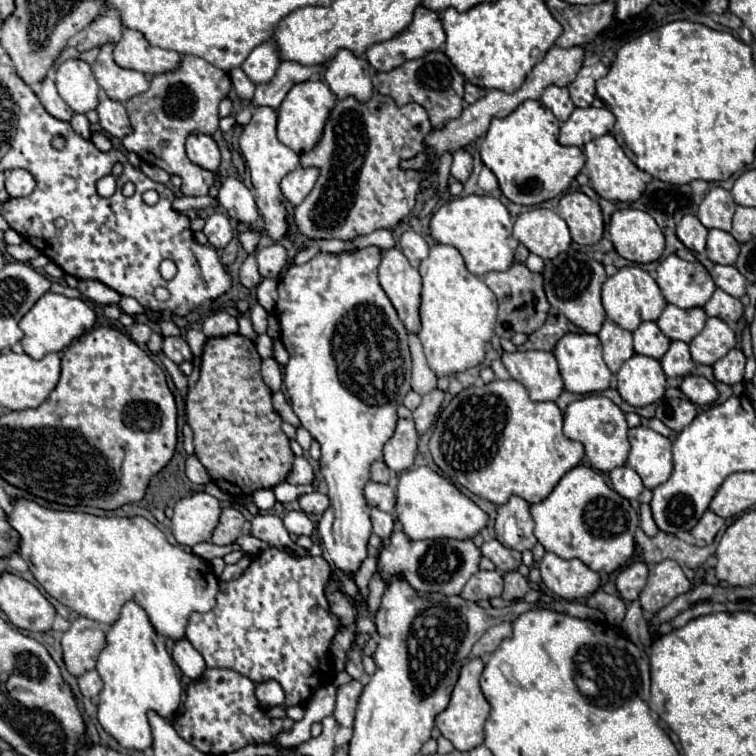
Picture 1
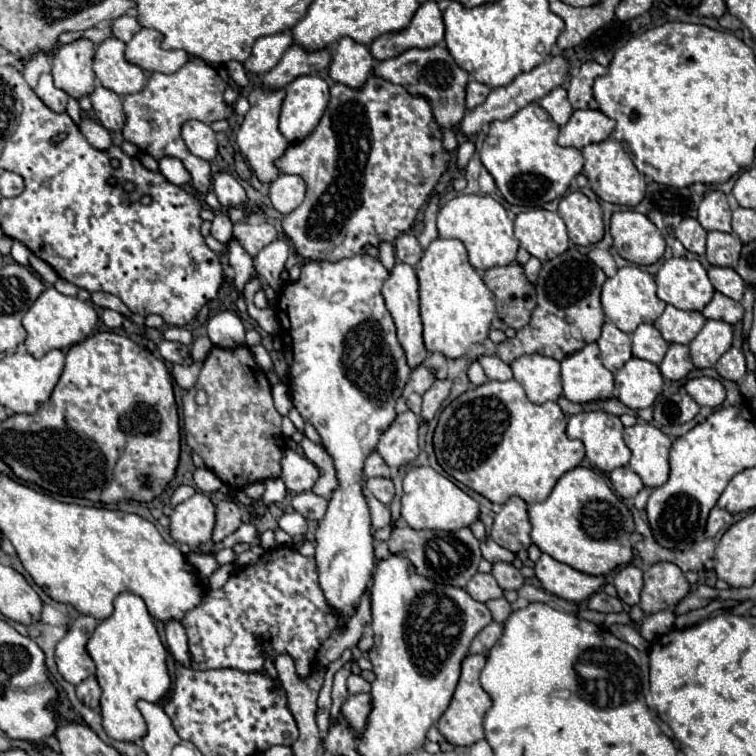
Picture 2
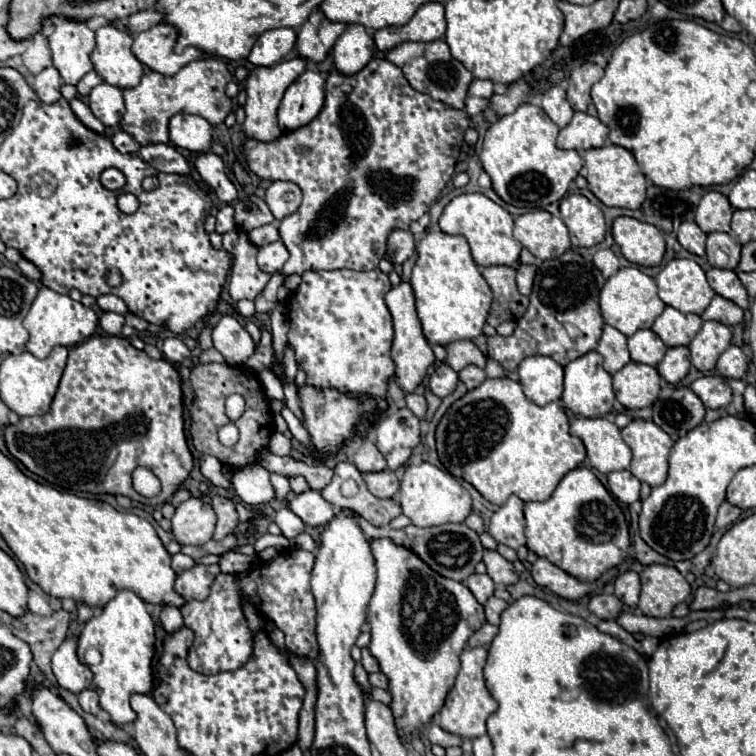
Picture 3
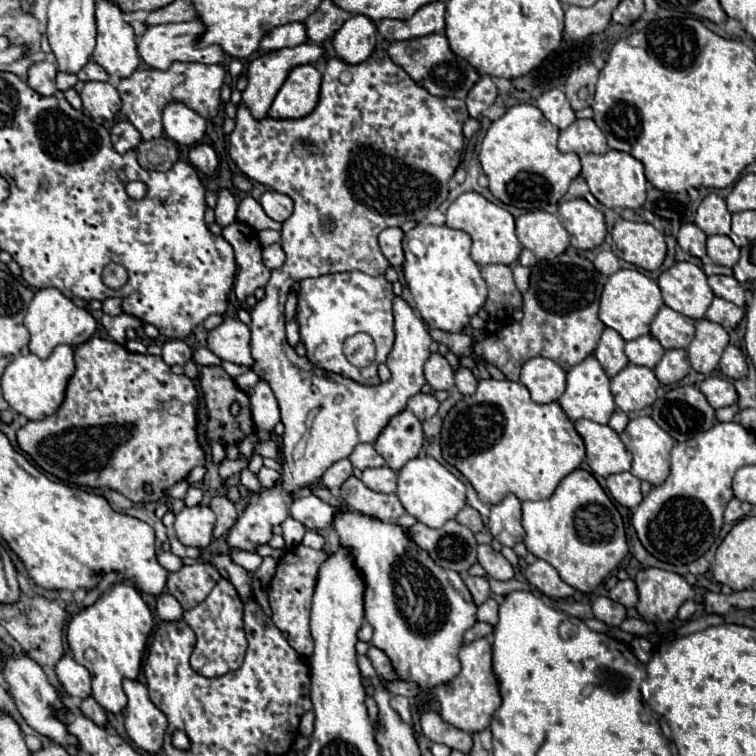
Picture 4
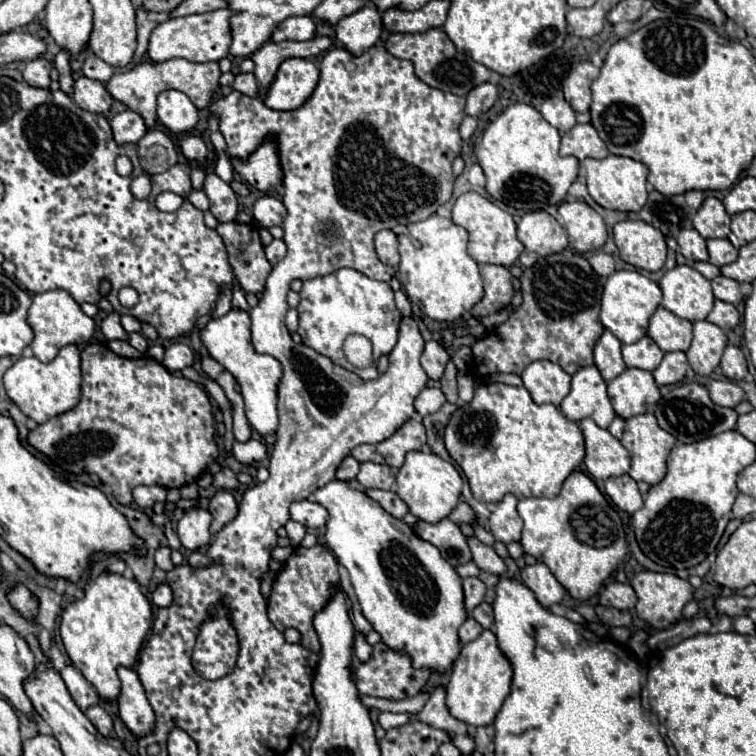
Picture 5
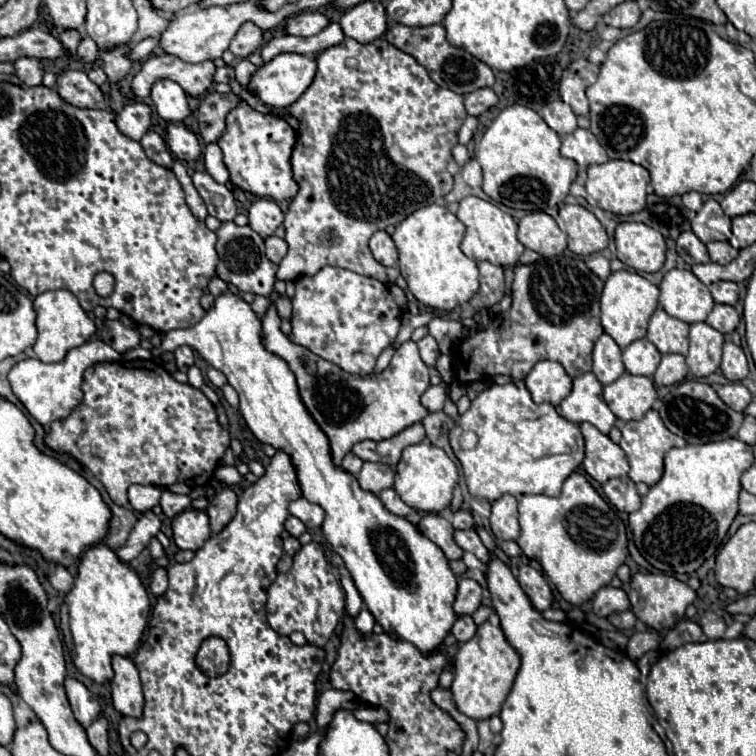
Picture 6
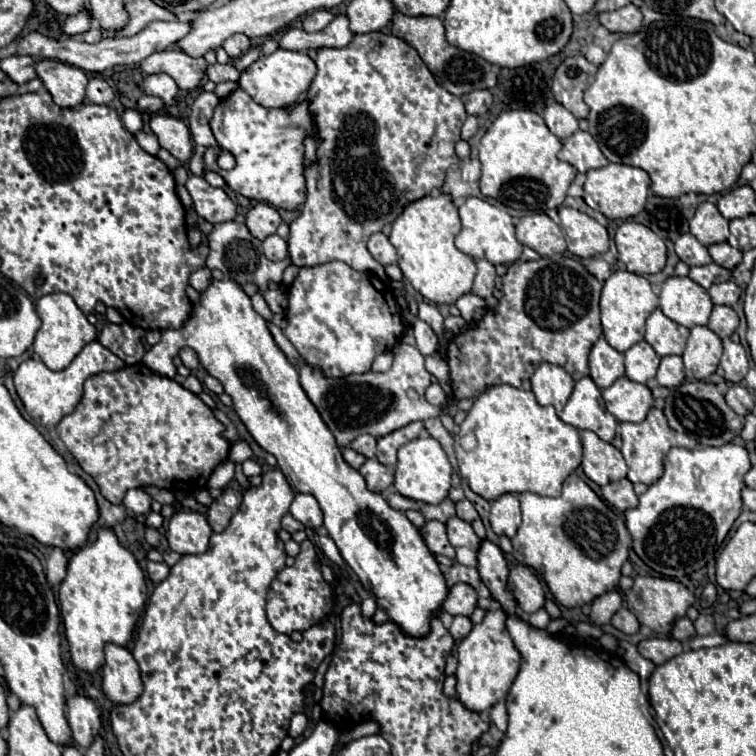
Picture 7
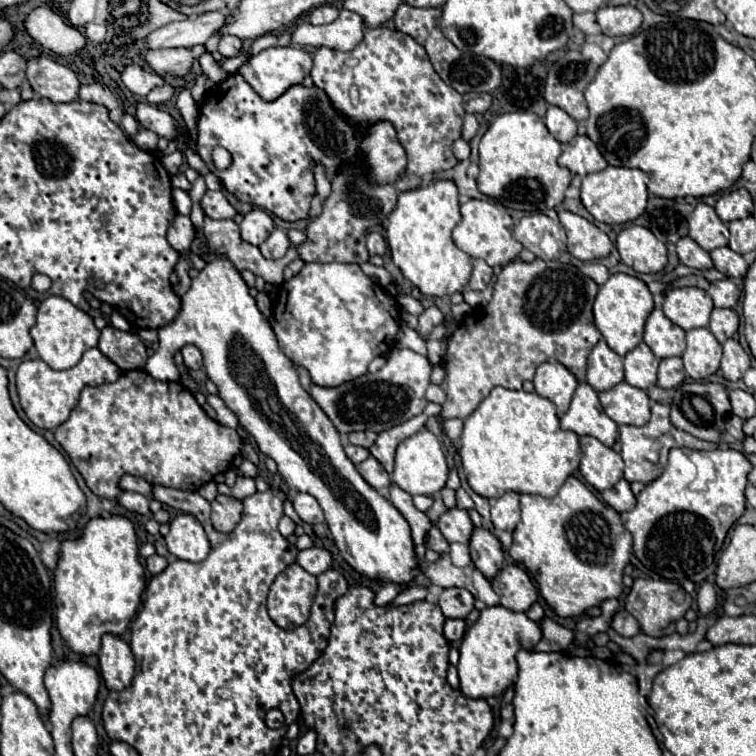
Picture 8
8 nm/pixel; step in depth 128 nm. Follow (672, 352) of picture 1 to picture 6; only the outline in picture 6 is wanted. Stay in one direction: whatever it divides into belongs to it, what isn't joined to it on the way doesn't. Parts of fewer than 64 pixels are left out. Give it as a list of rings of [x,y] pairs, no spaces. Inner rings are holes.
[[[664,354],[658,370],[654,372],[654,382],[658,386],[670,386],[670,384],[680,384],[686,378],[686,362],[682,354]]]

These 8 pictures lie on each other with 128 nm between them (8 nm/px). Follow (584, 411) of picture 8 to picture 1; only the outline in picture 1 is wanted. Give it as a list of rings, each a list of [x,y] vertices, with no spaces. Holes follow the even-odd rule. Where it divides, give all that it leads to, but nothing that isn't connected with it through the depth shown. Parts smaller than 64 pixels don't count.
[[[566,332],[554,346],[554,354],[560,366],[560,374],[564,380],[566,390],[574,394],[592,394],[592,392],[602,392],[610,386],[610,370],[602,360],[602,348],[600,340],[596,334],[576,334],[576,332]]]

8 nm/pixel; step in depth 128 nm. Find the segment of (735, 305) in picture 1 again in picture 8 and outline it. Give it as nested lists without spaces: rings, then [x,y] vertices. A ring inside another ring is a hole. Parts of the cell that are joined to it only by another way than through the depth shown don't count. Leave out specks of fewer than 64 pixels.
[[[714,308],[710,316],[710,332],[716,336],[716,340],[722,344],[728,338],[732,338],[738,330],[738,314],[730,308]]]

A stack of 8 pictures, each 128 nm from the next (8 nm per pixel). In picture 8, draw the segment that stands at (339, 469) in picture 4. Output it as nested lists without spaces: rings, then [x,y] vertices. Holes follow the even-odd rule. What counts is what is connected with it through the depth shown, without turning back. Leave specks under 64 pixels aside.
[[[352,444],[344,446],[344,452],[346,452],[346,456],[352,460],[352,464],[354,464],[354,466],[358,466],[360,462],[364,462],[364,460],[370,456],[370,452],[368,452],[366,448],[360,448],[360,446],[352,446]]]

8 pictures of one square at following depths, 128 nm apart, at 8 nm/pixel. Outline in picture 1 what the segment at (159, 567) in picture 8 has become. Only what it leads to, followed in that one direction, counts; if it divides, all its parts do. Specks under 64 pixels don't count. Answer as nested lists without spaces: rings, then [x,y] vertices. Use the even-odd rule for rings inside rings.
[[[186,638],[176,642],[172,658],[188,678],[192,678],[194,682],[198,682],[202,678],[202,674],[206,670],[206,662],[204,662],[202,654]]]

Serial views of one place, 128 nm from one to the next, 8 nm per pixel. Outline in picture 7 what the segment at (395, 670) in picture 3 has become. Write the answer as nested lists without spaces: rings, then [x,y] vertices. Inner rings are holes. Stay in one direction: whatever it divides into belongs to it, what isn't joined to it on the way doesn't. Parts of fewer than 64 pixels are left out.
[[[212,280],[208,290],[200,294],[200,302],[194,304],[194,310],[188,322],[178,330],[162,330],[162,340],[144,354],[144,364],[156,374],[174,378],[176,368],[172,358],[184,346],[190,346],[192,350],[196,350],[200,364],[208,370],[208,374],[212,374],[222,382],[224,392],[232,396],[234,410],[244,422],[244,426],[248,428],[248,432],[252,434],[252,438],[266,452],[278,458],[278,468],[288,478],[288,484],[296,492],[312,494],[318,500],[324,512],[324,526],[330,538],[334,540],[342,558],[354,570],[362,586],[374,594],[378,608],[384,610],[390,622],[394,622],[406,636],[412,636],[412,638],[428,636],[430,620],[432,616],[438,614],[438,610],[442,608],[442,602],[448,596],[448,586],[436,562],[436,556],[428,552],[428,546],[424,544],[420,530],[400,510],[394,510],[380,494],[370,492],[366,488],[362,474],[344,462],[332,432],[322,422],[318,410],[302,390],[298,380],[298,370],[288,362],[284,352],[276,346],[266,326],[266,320],[258,312],[254,312],[250,298],[236,282]]]

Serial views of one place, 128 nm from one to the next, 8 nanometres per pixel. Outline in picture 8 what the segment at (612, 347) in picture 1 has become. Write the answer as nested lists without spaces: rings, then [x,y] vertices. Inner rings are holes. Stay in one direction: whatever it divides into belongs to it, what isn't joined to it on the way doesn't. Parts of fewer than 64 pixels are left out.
[[[600,340],[590,356],[588,356],[588,384],[596,392],[604,392],[624,380],[622,356],[608,348],[604,340]]]

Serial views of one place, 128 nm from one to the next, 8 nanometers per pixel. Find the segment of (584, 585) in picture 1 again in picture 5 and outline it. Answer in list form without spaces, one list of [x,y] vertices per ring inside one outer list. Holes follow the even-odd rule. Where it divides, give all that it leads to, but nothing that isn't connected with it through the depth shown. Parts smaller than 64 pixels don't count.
[[[542,562],[534,564],[534,566],[526,566],[522,570],[522,580],[524,584],[536,594],[538,602],[548,608],[554,602],[560,602],[566,594],[564,586],[554,578],[554,574],[550,572],[550,568]]]

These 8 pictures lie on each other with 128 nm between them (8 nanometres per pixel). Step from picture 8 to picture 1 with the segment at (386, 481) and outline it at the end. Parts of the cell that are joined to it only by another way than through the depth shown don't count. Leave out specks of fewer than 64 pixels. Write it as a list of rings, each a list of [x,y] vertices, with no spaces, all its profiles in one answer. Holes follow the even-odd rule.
[[[368,482],[364,488],[364,498],[368,502],[368,506],[376,506],[382,512],[392,514],[394,512],[394,504],[396,504],[396,496],[394,490],[388,484],[378,484],[378,482]]]

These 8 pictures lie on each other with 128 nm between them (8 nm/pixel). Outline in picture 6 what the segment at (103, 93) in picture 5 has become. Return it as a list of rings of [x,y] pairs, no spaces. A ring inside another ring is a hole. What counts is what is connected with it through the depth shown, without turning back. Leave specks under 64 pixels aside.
[[[66,70],[58,76],[58,94],[78,108],[96,108],[104,96],[98,84],[94,84],[84,70]]]

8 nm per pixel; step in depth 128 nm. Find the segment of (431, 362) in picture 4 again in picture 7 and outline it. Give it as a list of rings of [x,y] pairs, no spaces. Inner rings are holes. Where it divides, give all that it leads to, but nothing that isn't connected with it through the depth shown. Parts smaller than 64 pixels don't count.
[[[416,320],[412,324],[414,328],[414,336],[416,336],[416,348],[420,350],[422,356],[432,356],[438,352],[438,336],[432,332],[432,328],[422,322],[422,320]]]

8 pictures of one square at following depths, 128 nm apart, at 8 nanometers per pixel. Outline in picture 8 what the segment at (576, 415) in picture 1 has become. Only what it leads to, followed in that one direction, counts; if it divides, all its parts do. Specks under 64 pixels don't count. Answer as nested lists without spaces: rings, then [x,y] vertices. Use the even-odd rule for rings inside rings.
[[[580,436],[580,474],[596,490],[612,488],[624,476],[624,462],[618,452],[604,446],[594,436]]]

